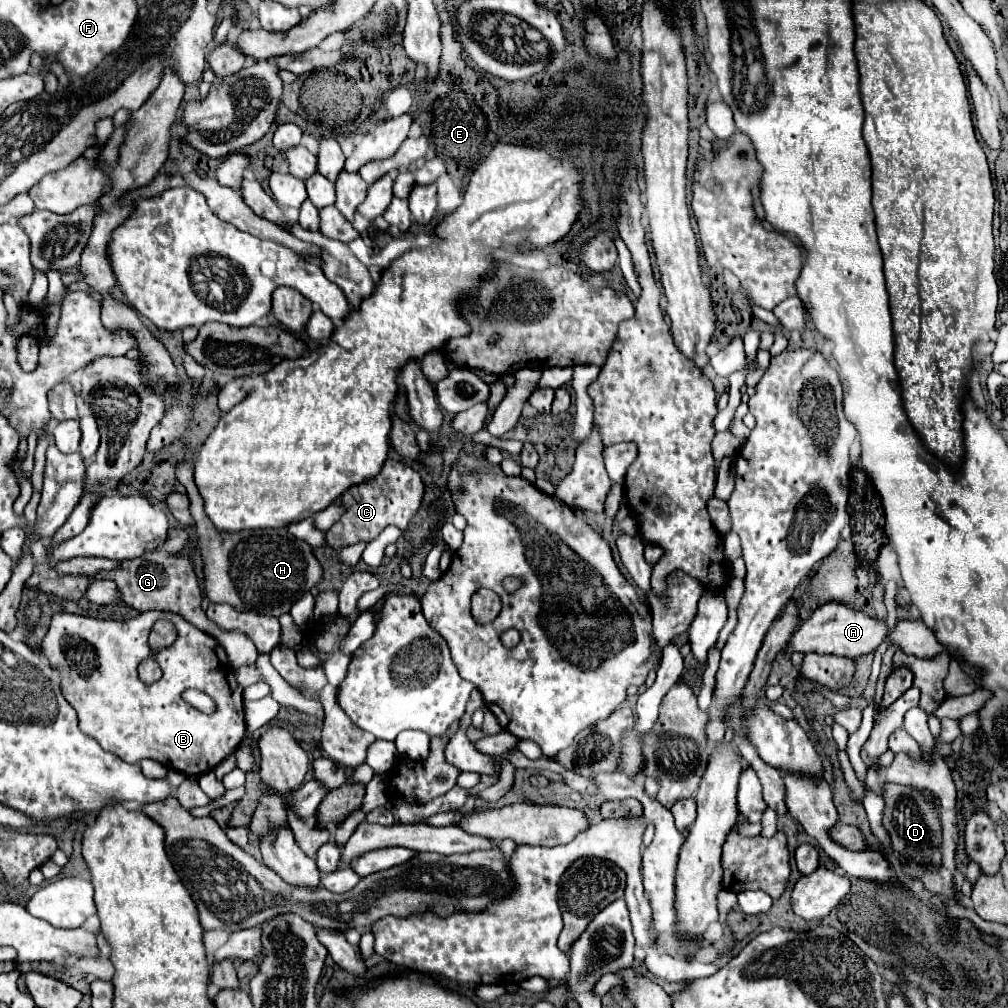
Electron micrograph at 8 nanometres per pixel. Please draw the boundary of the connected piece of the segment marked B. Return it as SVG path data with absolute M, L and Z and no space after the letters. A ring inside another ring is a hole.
M145 611L137 617L123 621L93 619L85 615L55 613L45 639L41 641L41 655L47 657L49 665L61 673L61 693L67 703L77 711L79 729L105 749L119 755L125 763L139 763L139 759L155 759L167 769L185 775L203 775L213 771L225 757L229 757L245 735L245 711L243 711L243 689L235 679L235 669L225 655L225 649L207 633L199 631L181 615L169 615L169 611ZM157 619L169 619L177 627L177 639L173 645L153 651L147 643L149 631ZM147 657L153 657L161 671L161 683L143 683L137 675L137 667ZM187 689L197 689L207 693L215 701L215 713L205 715L191 707L181 695Z

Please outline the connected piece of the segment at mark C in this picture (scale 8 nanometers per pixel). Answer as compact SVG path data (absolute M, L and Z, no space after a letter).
M387 459L383 465L381 475L351 487L339 497L339 505L343 505L345 513L343 517L325 533L325 547L341 549L347 545L355 545L359 541L373 541L387 525L397 525L399 529L407 529L411 517L419 511L423 501L425 485L421 481L421 475L413 471L409 465L397 459Z

